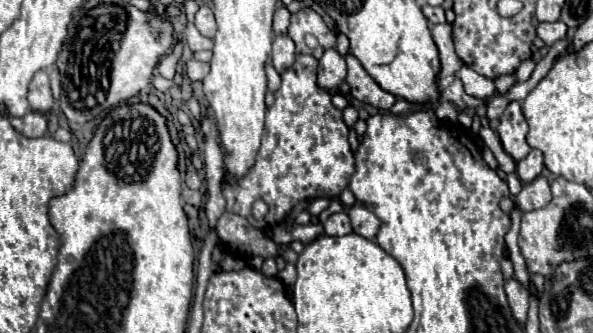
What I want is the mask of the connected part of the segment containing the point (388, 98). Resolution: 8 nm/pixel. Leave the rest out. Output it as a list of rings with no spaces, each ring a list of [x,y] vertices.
[[[346,54],[346,64],[348,64],[348,76],[346,82],[350,86],[350,94],[366,104],[372,104],[382,110],[390,110],[392,104],[398,100],[394,94],[382,90],[376,80],[364,70],[364,66],[358,62],[356,56]]]

